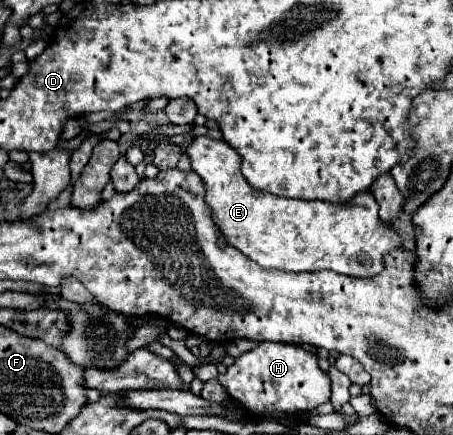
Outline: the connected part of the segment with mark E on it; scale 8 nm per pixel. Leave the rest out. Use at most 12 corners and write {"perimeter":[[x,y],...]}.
{"perimeter":[[224,140],[186,148],[224,240],[262,268],[368,278],[402,246],[370,192],[272,196]]}

